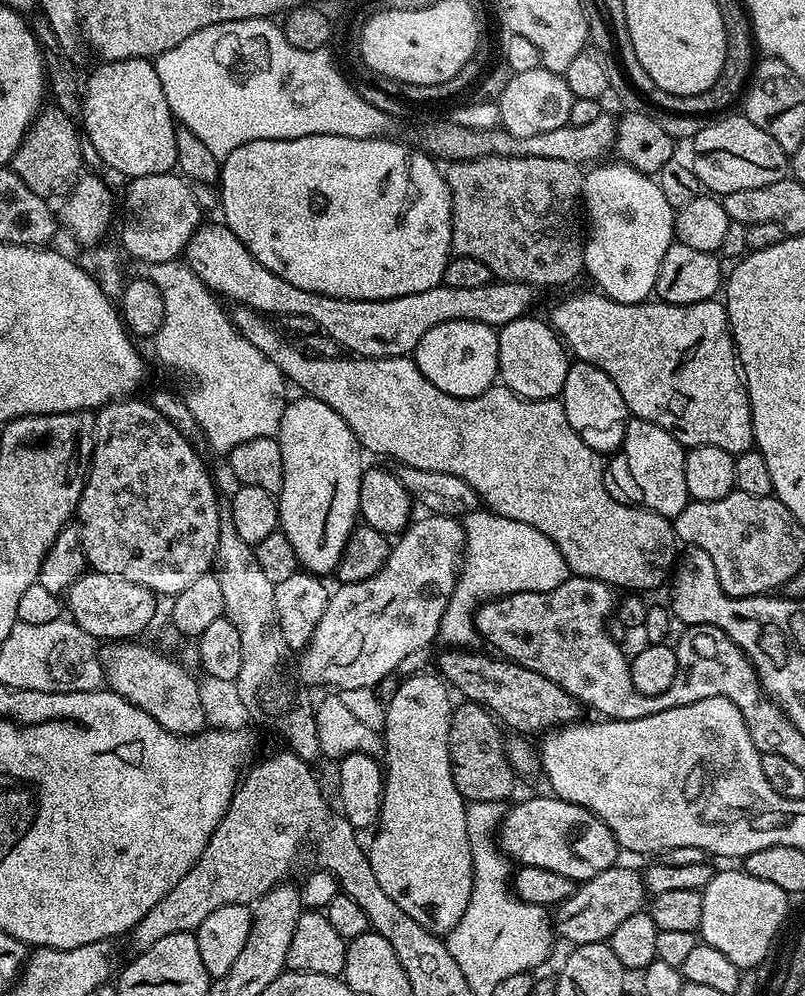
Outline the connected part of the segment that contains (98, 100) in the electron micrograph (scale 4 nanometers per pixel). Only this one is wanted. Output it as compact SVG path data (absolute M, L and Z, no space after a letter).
M139 58L101 65L82 88L82 132L97 150L103 167L113 168L125 178L171 173L177 167L177 121L162 94L155 63Z

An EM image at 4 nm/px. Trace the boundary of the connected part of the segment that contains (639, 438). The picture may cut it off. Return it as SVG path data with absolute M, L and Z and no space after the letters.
M632 418L625 426L624 444L611 457L610 476L613 481L621 480L626 487L633 488L637 496L635 499L643 507L658 513L659 516L674 518L682 514L682 510L686 510L690 503L686 490L685 455L684 445L666 430L662 430L662 426L654 426L654 422Z

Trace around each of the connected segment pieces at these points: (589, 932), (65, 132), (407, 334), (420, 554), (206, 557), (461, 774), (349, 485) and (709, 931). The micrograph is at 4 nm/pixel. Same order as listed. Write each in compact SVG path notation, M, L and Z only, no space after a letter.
M613 866L602 874L583 881L562 903L554 908L554 932L557 937L569 940L569 945L602 944L611 941L614 930L630 914L641 911L646 904L643 875L632 868Z
M57 106L45 107L32 121L24 141L12 155L10 167L18 174L18 178L22 178L22 182L26 182L26 186L30 186L34 194L44 200L51 201L52 196L64 198L78 183L85 167L81 141L82 132L75 119L68 117Z
M201 223L188 240L183 253L183 259L187 266L203 282L205 287L211 290L217 297L229 296L236 304L245 304L255 312L272 316L285 316L291 318L302 316L310 318L310 322L323 335L328 336L335 344L339 344L345 353L356 358L377 360L387 356L408 356L415 353L418 342L426 330L438 326L442 322L454 322L455 320L469 320L470 322L482 322L491 328L500 329L506 322L514 322L520 316L529 315L532 309L533 285L522 282L510 282L502 280L486 286L473 286L470 290L462 290L462 286L450 286L441 283L430 290L422 290L418 294L406 294L393 300L343 300L333 296L323 296L310 290L302 290L298 286L290 286L278 274L266 270L266 266L259 264L246 250L246 246L226 227L223 223Z
M424 514L421 520L413 519L391 545L383 570L374 574L374 578L366 578L366 582L340 584L337 592L335 589L329 595L318 626L314 626L312 637L299 653L301 678L308 684L329 684L332 690L375 689L407 656L422 651L439 637L442 614L446 614L446 606L456 589L463 554L464 525L459 519L431 514Z
M121 398L105 404L94 416L94 443L92 445L92 458L88 465L88 474L84 477L84 489L80 495L80 501L76 507L75 519L80 529L80 541L84 547L84 558L87 567L93 572L102 574L114 574L126 578L126 582L134 582L138 586L146 586L155 592L157 597L175 598L179 592L186 590L190 582L197 578L209 575L216 559L218 550L218 534L220 533L220 517L222 509L216 501L216 490L212 486L212 476L208 473L206 465L200 461L198 453L192 449L193 441L178 432L171 422L154 410L147 399Z
M460 702L453 707L452 725L450 726L450 738L448 739L448 749L452 759L452 777L458 786L460 793L464 795L465 801L475 802L504 802L504 799L512 792L512 787L518 782L518 776L508 764L507 754L505 752L505 737L500 737L501 729L488 709L480 704L471 702Z
M313 396L297 397L293 404L285 403L278 433L282 454L278 528L290 538L300 568L324 578L327 572L335 573L352 529L357 527L366 461L360 457L360 441L338 413Z
M743 870L717 871L702 893L702 922L698 936L703 943L714 946L741 970L752 970L768 956L784 919L788 916L789 893L774 882L762 882Z

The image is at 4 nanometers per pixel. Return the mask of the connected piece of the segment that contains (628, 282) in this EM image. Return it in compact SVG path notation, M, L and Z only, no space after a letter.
M623 162L602 163L589 167L583 173L582 208L586 213L584 272L597 284L593 285L611 300L623 304L642 304L655 293L658 266L662 266L662 257L674 242L674 209L651 175L639 172Z

